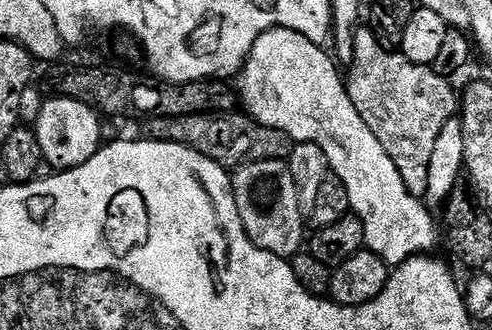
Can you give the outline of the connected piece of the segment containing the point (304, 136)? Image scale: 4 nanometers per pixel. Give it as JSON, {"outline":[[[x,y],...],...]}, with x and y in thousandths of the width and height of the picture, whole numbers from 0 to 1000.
{"outline":[[[581,85],[545,91],[533,109],[524,109],[524,121],[508,158],[508,170],[496,185],[496,209],[490,212],[484,227],[484,252],[488,248],[488,273],[484,261],[484,297],[506,358],[533,373],[537,382],[565,388],[573,400],[581,400],[581,412],[589,412],[596,433],[634,430],[638,439],[646,442],[659,467],[659,482],[665,491],[669,518],[673,518],[679,533],[683,524],[685,545],[699,561],[699,588],[707,597],[707,612],[715,621],[717,642],[724,645],[717,648],[722,670],[736,679],[736,691],[740,694],[740,745],[746,748],[746,755],[760,761],[791,812],[803,812],[815,806],[829,782],[862,776],[872,764],[884,761],[878,755],[886,745],[886,697],[890,709],[890,685],[888,676],[884,685],[870,655],[870,645],[874,645],[872,627],[864,621],[856,603],[843,600],[843,594],[825,570],[821,548],[801,497],[801,485],[789,470],[785,448],[776,448],[768,412],[760,412],[760,400],[752,400],[752,388],[744,388],[744,376],[736,358],[728,352],[728,339],[707,291],[701,239],[695,233],[693,215],[691,224],[683,215],[685,191],[679,185],[677,167],[669,161],[669,155],[667,164],[659,155],[659,145],[652,145],[644,130],[636,127],[626,103],[608,103],[604,91],[583,91]]]}

